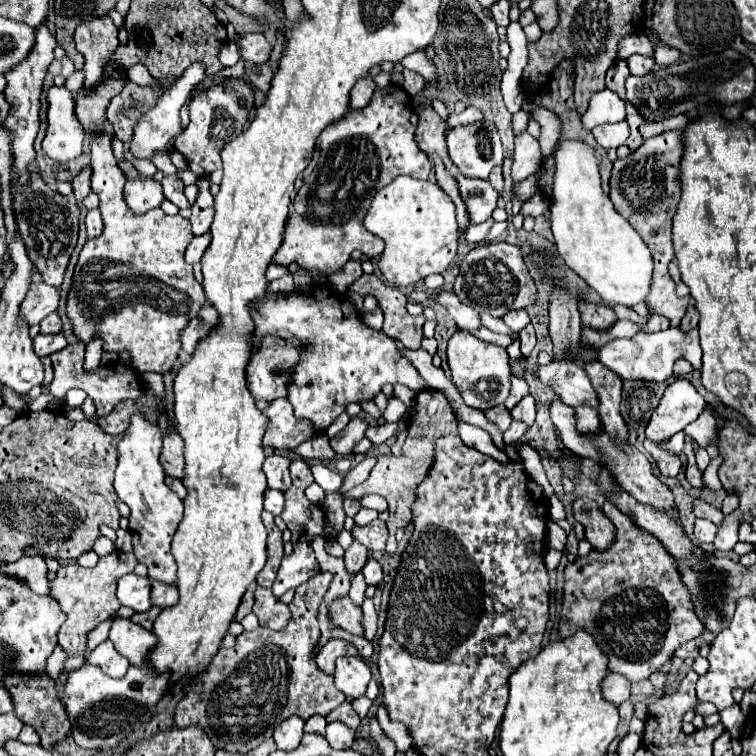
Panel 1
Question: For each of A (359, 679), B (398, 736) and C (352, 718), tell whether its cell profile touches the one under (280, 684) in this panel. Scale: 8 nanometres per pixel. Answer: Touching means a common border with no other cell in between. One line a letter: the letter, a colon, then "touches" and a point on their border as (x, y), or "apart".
A: touches (337, 687)
B: apart
C: touches (335, 708)

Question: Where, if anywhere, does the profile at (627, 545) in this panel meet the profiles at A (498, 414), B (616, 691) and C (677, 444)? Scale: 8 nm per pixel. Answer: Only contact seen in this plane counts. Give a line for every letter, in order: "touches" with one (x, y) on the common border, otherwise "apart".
A: apart
B: touches (623, 675)
C: apart

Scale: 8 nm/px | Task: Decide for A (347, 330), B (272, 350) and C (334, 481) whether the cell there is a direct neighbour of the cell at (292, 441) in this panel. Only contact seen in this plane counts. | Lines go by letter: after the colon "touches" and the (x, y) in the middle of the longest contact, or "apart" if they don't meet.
A: touches (300, 417)
B: touches (277, 397)
C: apart

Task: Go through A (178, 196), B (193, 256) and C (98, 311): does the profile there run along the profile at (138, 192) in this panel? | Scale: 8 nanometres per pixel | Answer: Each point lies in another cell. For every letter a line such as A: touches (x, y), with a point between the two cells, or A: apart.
A: touches (162, 189)
B: apart
C: touches (127, 204)

